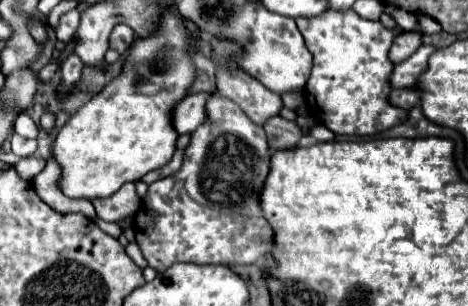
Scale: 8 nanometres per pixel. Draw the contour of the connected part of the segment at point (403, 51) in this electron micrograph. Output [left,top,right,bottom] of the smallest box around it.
[389,32,421,64]

